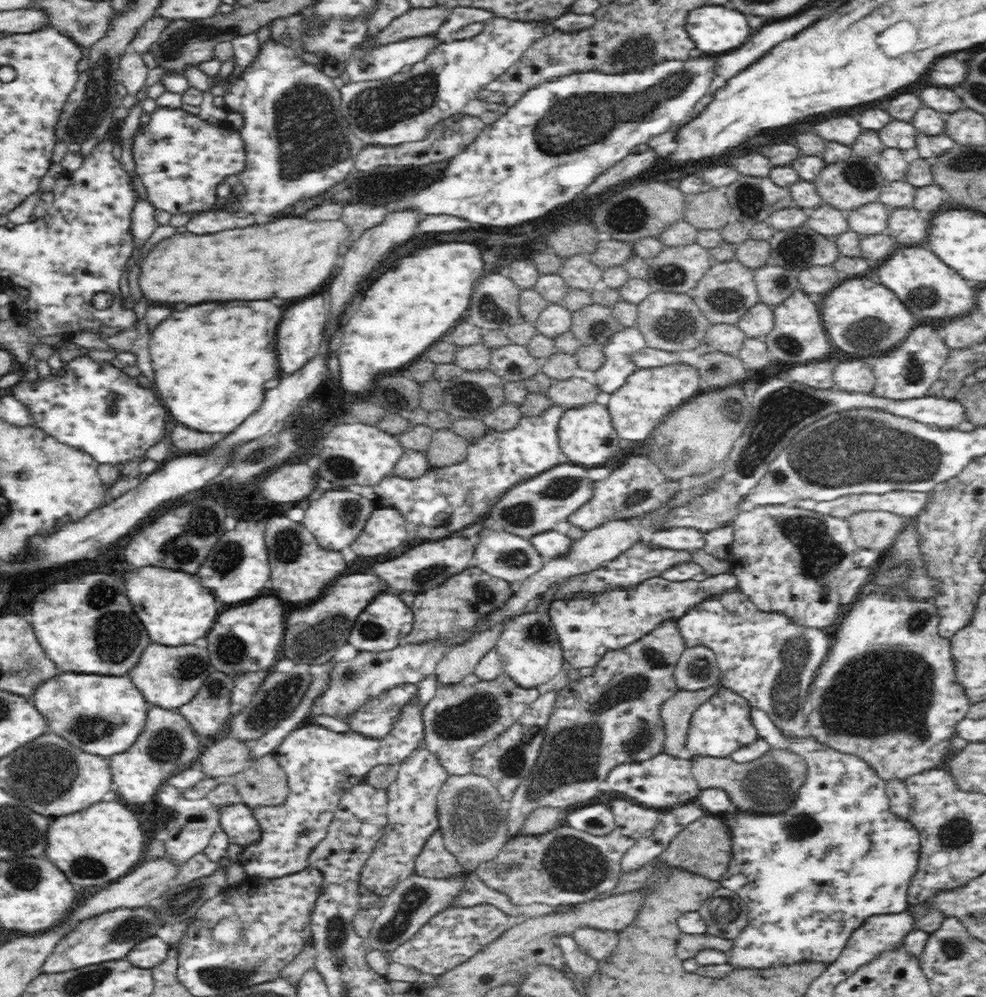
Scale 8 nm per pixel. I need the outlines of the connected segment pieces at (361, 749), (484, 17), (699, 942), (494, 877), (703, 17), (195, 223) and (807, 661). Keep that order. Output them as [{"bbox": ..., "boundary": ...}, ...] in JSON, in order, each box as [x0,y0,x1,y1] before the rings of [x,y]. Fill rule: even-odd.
[{"bbox":[238,675,439,878],"boundary":[[[430,675],[417,687],[419,707],[404,707],[399,721],[382,740],[369,740],[351,730],[337,733],[316,723],[301,725],[286,735],[273,754],[287,774],[290,792],[283,805],[252,809],[260,823],[262,838],[256,844],[243,847],[238,860],[249,877],[280,878],[308,868],[310,853],[326,836],[340,799],[347,789],[354,786],[346,778],[364,778],[370,768],[378,765],[400,765],[413,750],[423,746],[421,710],[439,686],[436,676]]]},{"bbox":[430,7,492,44],"boundary":[[[457,7],[449,13],[446,22],[437,28],[437,32],[430,36],[435,38],[439,44],[449,43],[451,36],[458,32],[458,30],[462,30],[461,28],[476,22],[484,23],[492,16],[488,10]]]},{"bbox":[678,932,733,961],"boundary":[[[708,932],[704,934],[681,933],[678,938],[678,959],[684,961],[696,958],[696,954],[704,949],[721,950],[730,958],[733,944],[732,940],[718,938]]]},{"bbox":[476,800,664,906],"boundary":[[[612,800],[608,802],[608,809],[613,812],[616,821],[616,828],[606,836],[594,836],[575,828],[568,824],[561,825],[546,834],[540,836],[518,835],[514,838],[508,838],[501,851],[489,861],[482,863],[476,869],[479,870],[479,878],[486,886],[493,888],[498,892],[504,893],[511,898],[514,904],[530,904],[540,902],[548,906],[568,906],[582,904],[598,896],[610,894],[618,883],[620,876],[621,858],[636,842],[640,840],[649,830],[652,830],[663,816],[664,811],[654,808],[648,808],[644,805],[637,805],[636,802],[628,800]],[[513,862],[515,867],[507,873],[500,873],[498,868],[504,864]]]},{"bbox":[686,5,752,56],"boundary":[[[708,5],[692,10],[686,29],[695,47],[709,56],[736,49],[752,36],[746,16],[725,6]]]},{"bbox":[185,210,252,234],"boundary":[[[206,210],[192,216],[185,227],[192,234],[214,234],[214,232],[220,232],[220,230],[244,228],[248,224],[252,224],[248,218],[238,218],[233,213],[226,211]]]},{"bbox":[676,590,833,740],"boundary":[[[734,590],[722,594],[722,598],[710,598],[688,610],[676,620],[680,637],[686,648],[705,646],[715,652],[719,666],[719,682],[745,698],[750,707],[758,708],[768,714],[774,726],[787,740],[804,740],[803,704],[807,701],[808,690],[819,666],[829,653],[833,636],[820,630],[796,625],[794,621],[780,613],[765,613],[757,609],[741,591]]]}]

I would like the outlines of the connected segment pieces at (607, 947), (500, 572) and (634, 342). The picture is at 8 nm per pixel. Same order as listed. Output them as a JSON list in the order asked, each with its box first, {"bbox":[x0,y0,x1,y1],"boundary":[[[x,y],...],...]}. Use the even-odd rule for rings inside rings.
[{"bbox":[573,928,618,962],"boundary":[[[594,928],[576,930],[573,940],[576,942],[577,948],[595,962],[614,956],[616,946],[618,946],[616,931],[595,930]]]},{"bbox":[471,528,547,585],"boundary":[[[491,528],[480,532],[480,540],[476,543],[471,567],[481,568],[490,576],[501,578],[502,581],[509,582],[513,585],[519,585],[535,572],[538,572],[543,566],[547,558],[543,557],[534,548],[531,539],[522,538],[516,534],[508,534],[506,531],[495,531]]]},{"bbox":[595,326,647,396],"boundary":[[[635,326],[623,327],[620,331],[611,336],[610,342],[603,347],[606,361],[599,369],[595,370],[597,385],[607,396],[616,392],[616,390],[621,388],[621,386],[624,386],[627,378],[635,370],[639,369],[639,366],[631,359],[631,356],[646,347],[647,344],[644,335]]]}]

